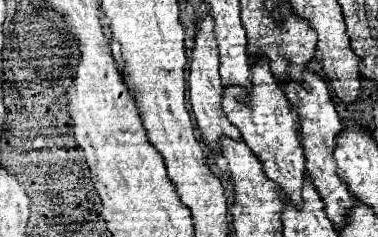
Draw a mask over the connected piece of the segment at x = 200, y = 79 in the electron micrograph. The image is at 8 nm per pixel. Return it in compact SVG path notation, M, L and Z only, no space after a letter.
M205 17L197 25L193 59L189 67L189 101L191 101L193 115L197 119L197 127L201 131L201 137L211 151L221 151L221 137L231 137L235 141L241 139L241 133L229 123L221 107L221 93L223 93L223 85L219 77L219 53L217 53L217 39L213 37L213 19Z

